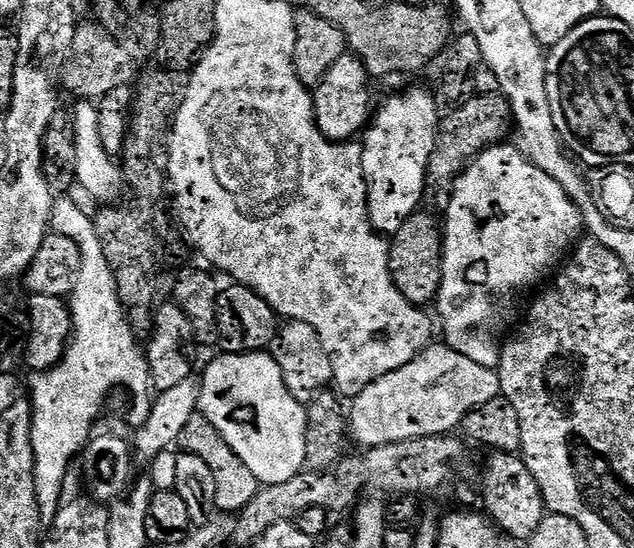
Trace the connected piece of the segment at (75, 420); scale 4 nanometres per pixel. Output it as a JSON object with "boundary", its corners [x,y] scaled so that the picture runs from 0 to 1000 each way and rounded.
{"boundary":[[[95,356],[84,365],[82,374],[82,396],[80,396],[80,423],[87,429],[95,429],[101,432],[110,432],[114,440],[125,451],[125,460],[129,462],[129,489],[128,496],[123,498],[123,515],[118,520],[117,529],[110,540],[109,560],[114,568],[114,620],[109,626],[106,639],[99,655],[95,657],[95,666],[84,670],[79,675],[52,679],[46,690],[47,692],[47,714],[50,717],[50,735],[47,734],[47,766],[49,766],[49,788],[50,788],[50,812],[54,816],[55,830],[55,856],[57,856],[57,907],[60,911],[60,925],[63,929],[65,954],[68,964],[79,965],[84,956],[88,954],[90,936],[99,920],[98,903],[101,900],[101,867],[98,859],[104,858],[114,838],[121,830],[121,834],[134,821],[136,812],[139,812],[144,803],[147,786],[145,776],[153,765],[174,714],[178,706],[196,704],[197,710],[207,721],[207,739],[202,750],[202,768],[210,777],[211,783],[219,783],[224,776],[230,776],[230,768],[235,766],[237,754],[240,752],[240,739],[243,734],[243,708],[240,703],[240,692],[237,684],[235,662],[232,655],[232,646],[226,637],[224,630],[219,630],[218,619],[213,611],[216,606],[202,580],[200,568],[196,564],[196,557],[189,546],[189,536],[185,531],[185,509],[180,505],[177,485],[172,476],[167,474],[167,465],[161,456],[159,436],[153,429],[150,401],[140,392],[114,363],[115,358],[110,356]]]}

